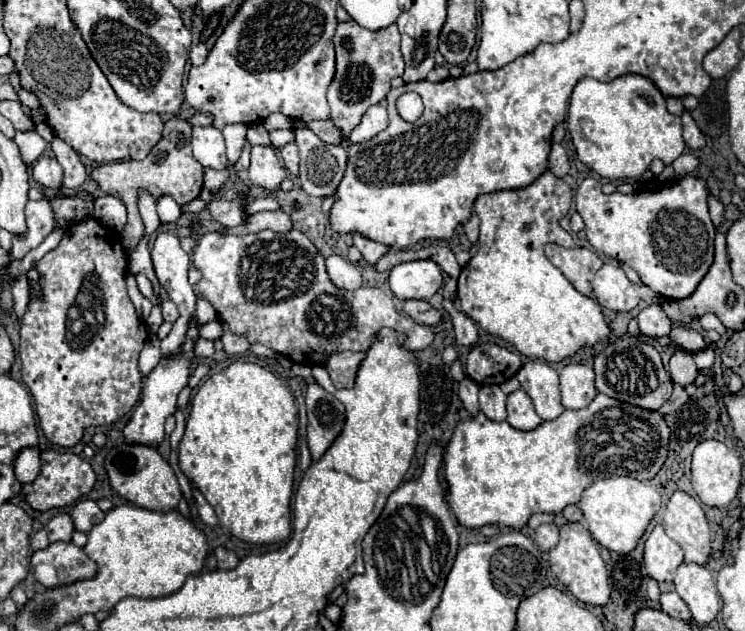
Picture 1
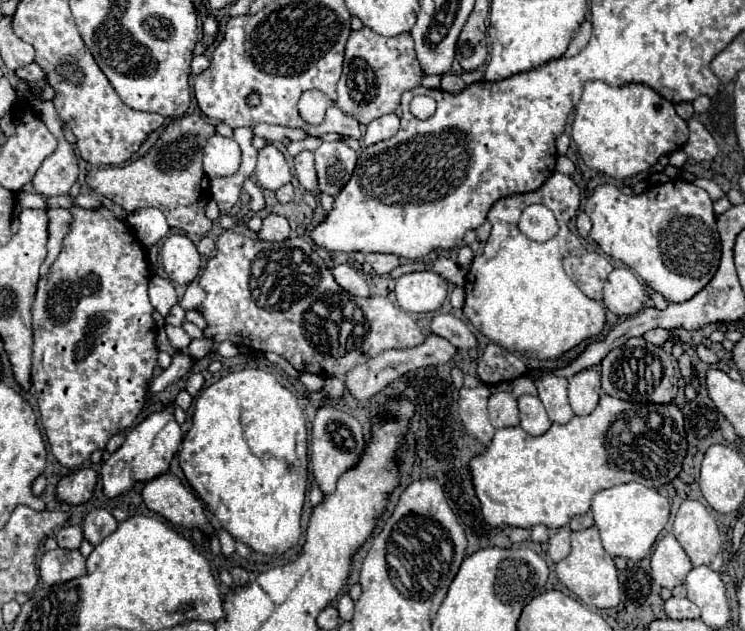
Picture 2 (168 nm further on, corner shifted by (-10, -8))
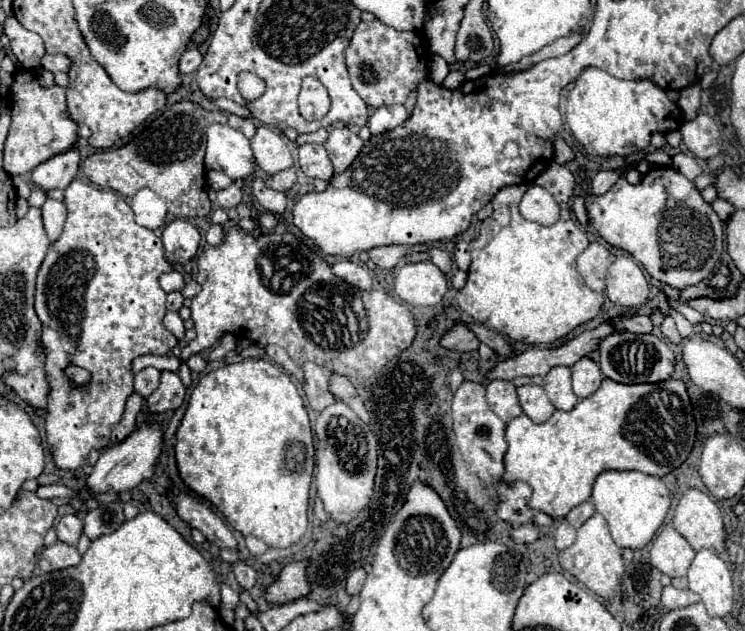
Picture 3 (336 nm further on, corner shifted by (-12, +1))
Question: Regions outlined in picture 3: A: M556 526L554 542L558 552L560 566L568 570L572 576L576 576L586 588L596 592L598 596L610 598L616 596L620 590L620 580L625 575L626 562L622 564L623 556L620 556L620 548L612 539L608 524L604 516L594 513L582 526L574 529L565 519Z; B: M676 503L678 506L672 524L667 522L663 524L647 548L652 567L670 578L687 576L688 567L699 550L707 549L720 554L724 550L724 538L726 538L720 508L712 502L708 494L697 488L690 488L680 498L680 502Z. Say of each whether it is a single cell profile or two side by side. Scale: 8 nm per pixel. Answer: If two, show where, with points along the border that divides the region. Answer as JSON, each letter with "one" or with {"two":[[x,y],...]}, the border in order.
{"A":{"two":[[577,529],[575,540],[560,550]]},"B":{"two":[[673,524],[673,527],[696,551]]}}

